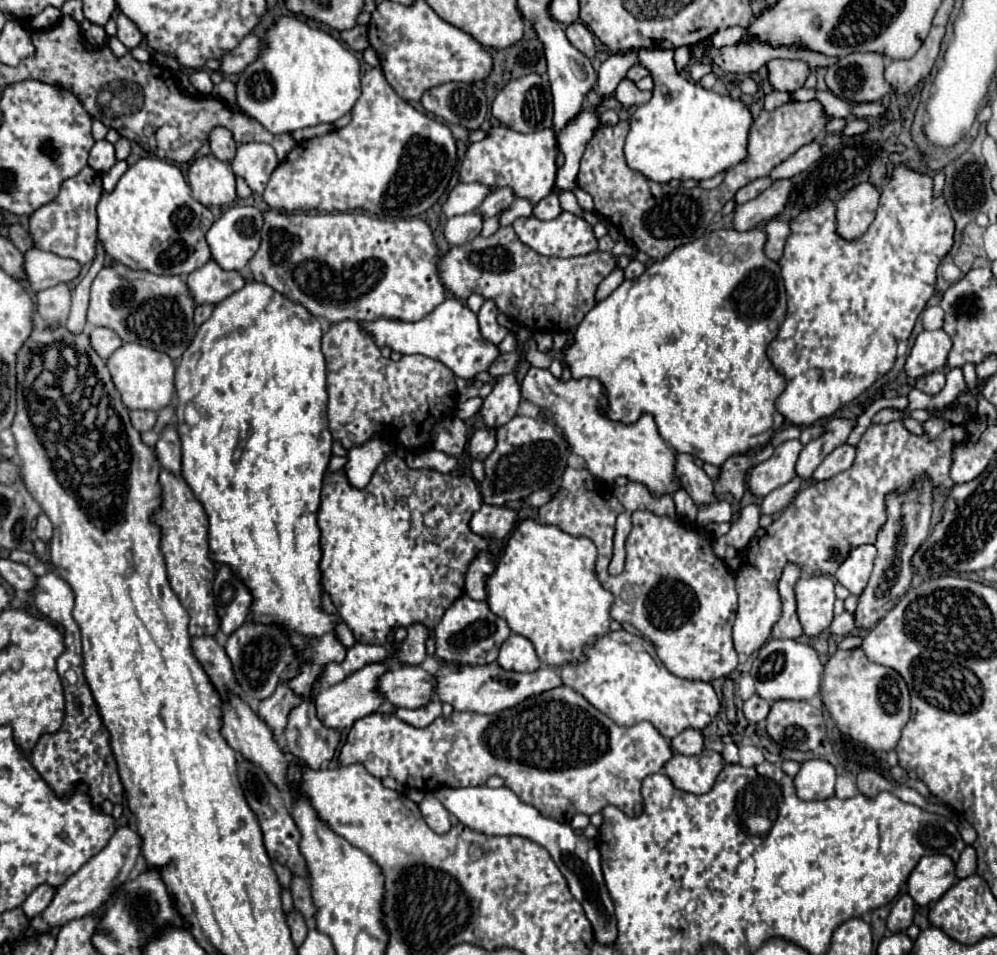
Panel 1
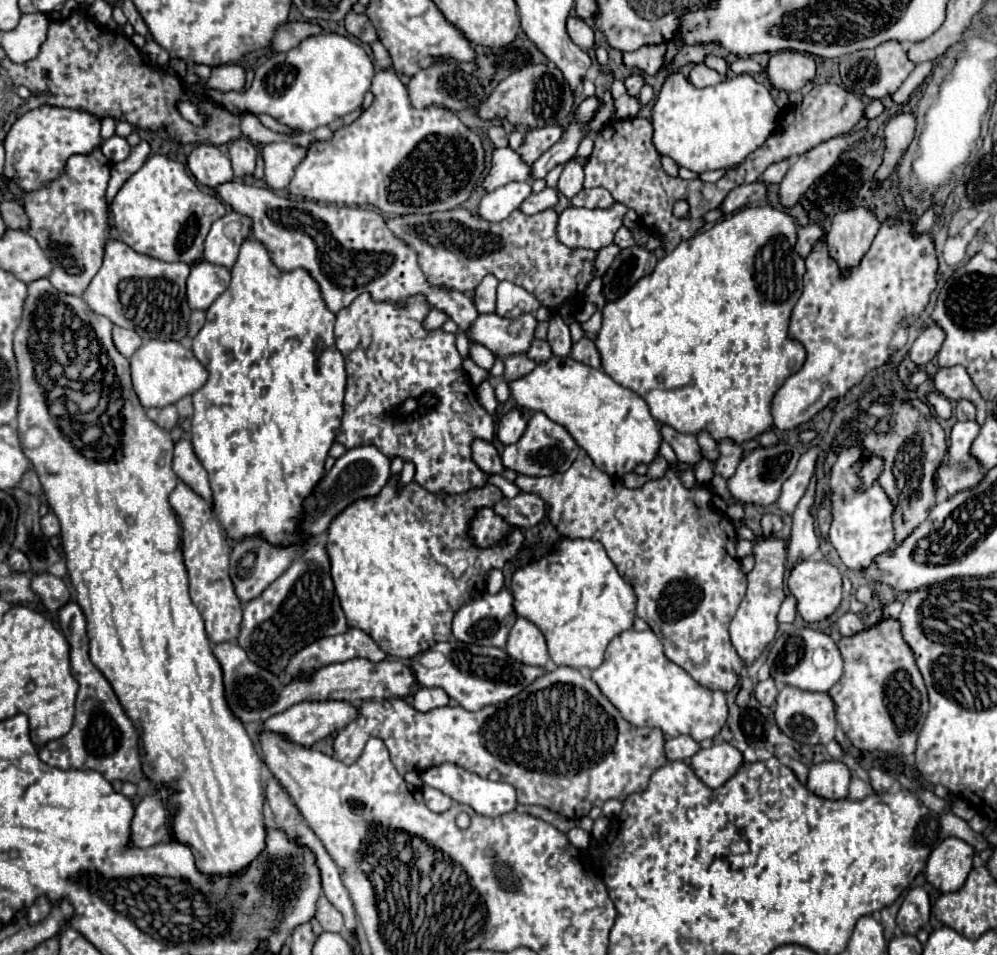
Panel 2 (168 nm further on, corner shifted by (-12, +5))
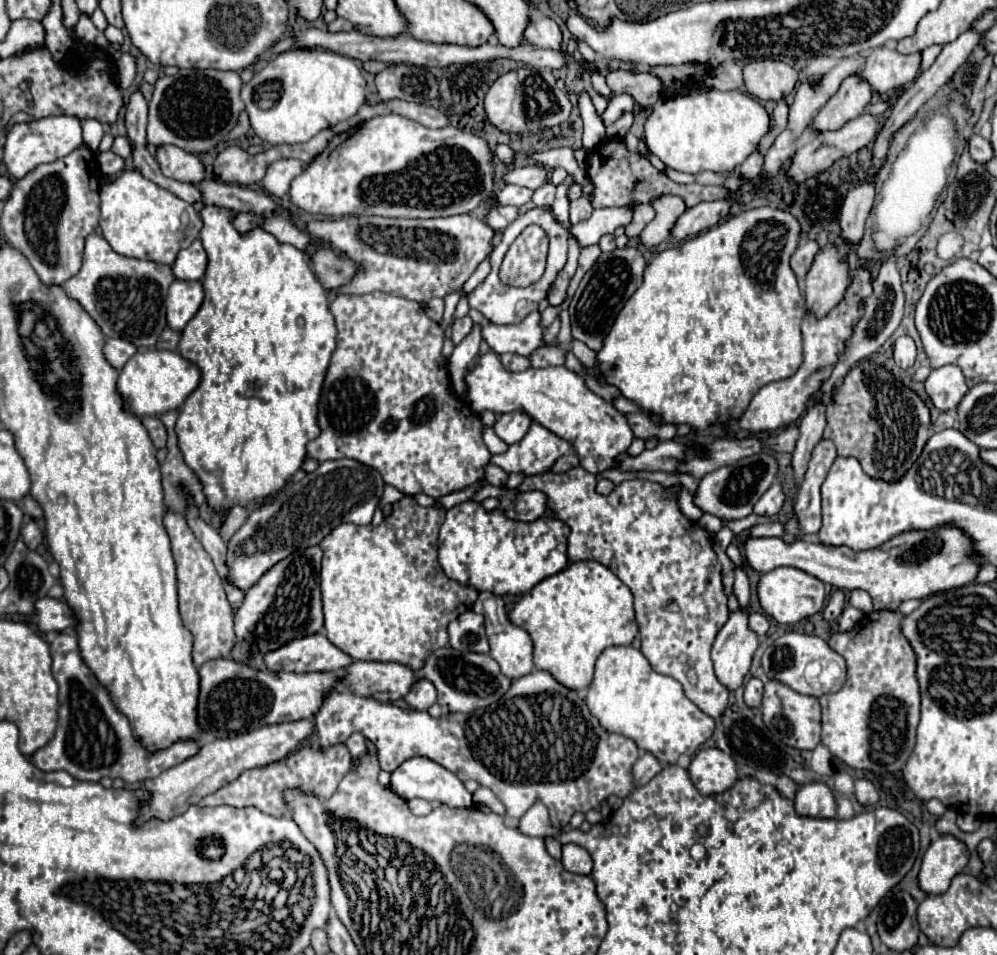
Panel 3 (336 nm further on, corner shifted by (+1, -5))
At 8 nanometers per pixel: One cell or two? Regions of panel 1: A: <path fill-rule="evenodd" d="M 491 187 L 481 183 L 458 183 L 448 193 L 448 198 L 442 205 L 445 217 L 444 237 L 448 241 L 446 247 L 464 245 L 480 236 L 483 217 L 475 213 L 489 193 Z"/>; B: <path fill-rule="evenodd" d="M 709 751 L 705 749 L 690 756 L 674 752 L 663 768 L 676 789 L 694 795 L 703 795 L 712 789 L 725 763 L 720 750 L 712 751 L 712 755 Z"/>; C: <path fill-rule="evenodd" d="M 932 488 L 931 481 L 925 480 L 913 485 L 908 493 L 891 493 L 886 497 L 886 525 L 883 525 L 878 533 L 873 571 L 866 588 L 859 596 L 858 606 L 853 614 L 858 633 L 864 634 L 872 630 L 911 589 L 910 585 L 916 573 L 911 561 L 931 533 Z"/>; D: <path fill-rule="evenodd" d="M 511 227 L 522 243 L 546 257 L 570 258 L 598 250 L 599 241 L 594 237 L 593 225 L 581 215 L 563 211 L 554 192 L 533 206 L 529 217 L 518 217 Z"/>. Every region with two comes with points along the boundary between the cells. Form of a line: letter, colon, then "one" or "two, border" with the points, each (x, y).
A: two, border (474, 213), (466, 212), (446, 219)
B: one
C: one
D: two, border (532, 212), (537, 218), (542, 220), (549, 220), (563, 212)

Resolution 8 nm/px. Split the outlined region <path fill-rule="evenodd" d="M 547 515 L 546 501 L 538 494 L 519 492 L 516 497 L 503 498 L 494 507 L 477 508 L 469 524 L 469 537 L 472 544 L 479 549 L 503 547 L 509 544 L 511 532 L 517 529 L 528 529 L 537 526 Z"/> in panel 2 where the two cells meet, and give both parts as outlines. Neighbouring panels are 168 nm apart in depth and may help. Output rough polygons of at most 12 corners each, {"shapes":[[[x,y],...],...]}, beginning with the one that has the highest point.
{"shapes":[[[538,494],[503,498],[494,512],[517,529],[537,526],[547,515]],[[477,508],[469,537],[479,549],[509,544],[515,526]]]}

